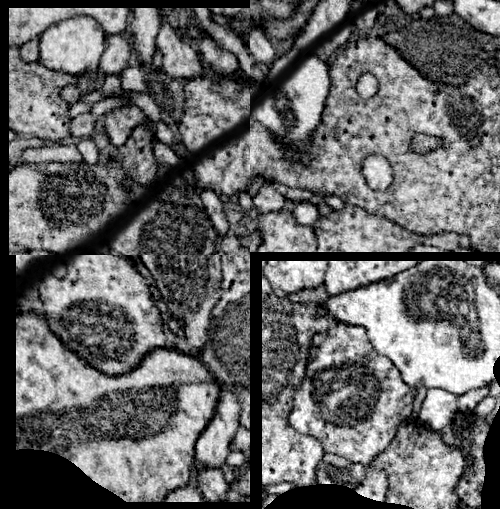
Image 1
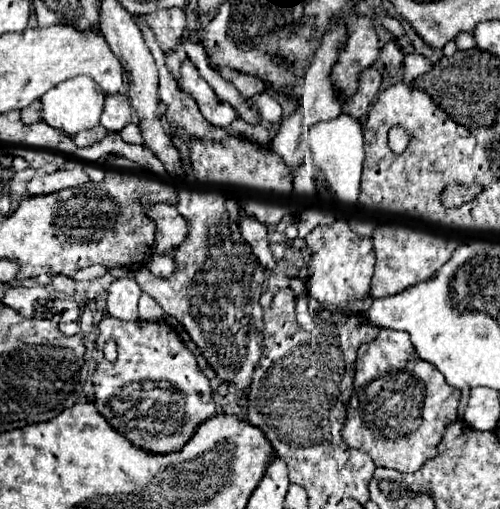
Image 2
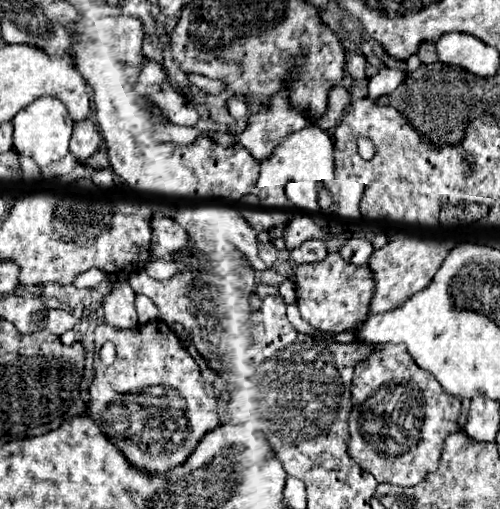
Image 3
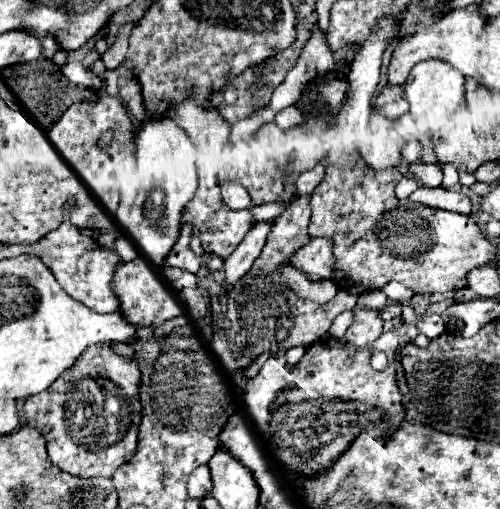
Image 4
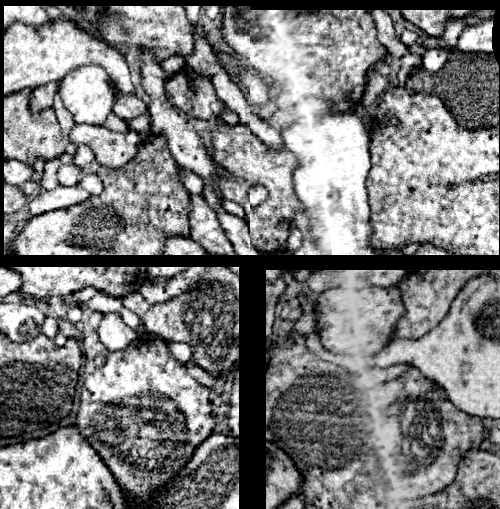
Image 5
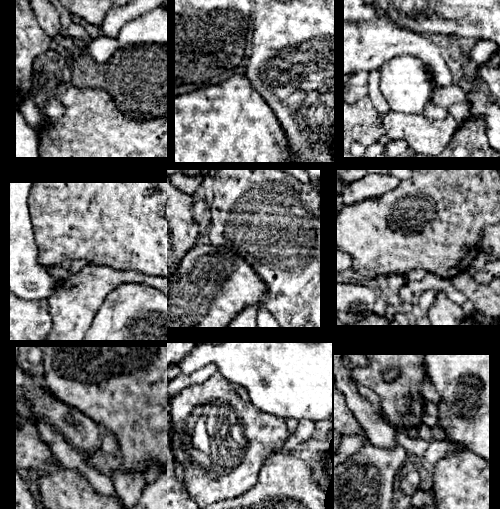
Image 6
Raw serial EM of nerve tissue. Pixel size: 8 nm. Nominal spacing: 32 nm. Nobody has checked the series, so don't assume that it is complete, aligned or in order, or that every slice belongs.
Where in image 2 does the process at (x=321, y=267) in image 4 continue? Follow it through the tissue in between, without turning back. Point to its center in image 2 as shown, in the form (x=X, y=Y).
(x=170, y=232)

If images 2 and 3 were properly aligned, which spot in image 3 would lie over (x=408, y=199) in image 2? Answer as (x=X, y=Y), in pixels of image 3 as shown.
(x=408, y=213)

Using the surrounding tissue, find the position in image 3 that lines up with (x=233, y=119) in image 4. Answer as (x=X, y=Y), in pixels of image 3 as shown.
(x=237, y=134)

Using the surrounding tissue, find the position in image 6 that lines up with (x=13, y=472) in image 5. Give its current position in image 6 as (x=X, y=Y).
(x=184, y=121)

